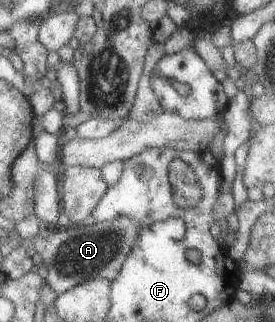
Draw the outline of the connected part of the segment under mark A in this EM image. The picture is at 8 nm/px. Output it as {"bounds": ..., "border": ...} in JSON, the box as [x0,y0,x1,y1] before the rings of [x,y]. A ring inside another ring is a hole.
{"bounds":[32,217,138,294],"border":[[[127,217],[95,223],[74,224],[67,228],[46,228],[45,232],[32,237],[34,254],[38,254],[46,266],[46,285],[56,294],[68,291],[80,282],[98,278],[110,282],[117,276],[127,253],[134,247],[138,237],[138,222]]]}

